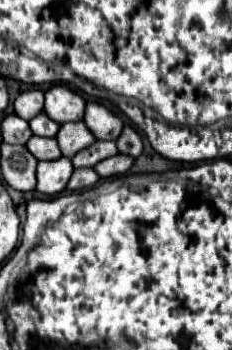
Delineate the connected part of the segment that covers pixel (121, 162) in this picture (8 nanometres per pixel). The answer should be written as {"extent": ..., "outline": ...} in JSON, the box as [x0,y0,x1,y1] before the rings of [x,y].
{"extent":[95,153,135,179],"outline":[[[119,153],[119,155],[115,155],[115,157],[109,157],[109,159],[101,161],[101,163],[95,167],[95,171],[97,171],[103,179],[115,177],[115,175],[125,175],[125,173],[131,169],[133,161],[135,161],[133,157]]]}

